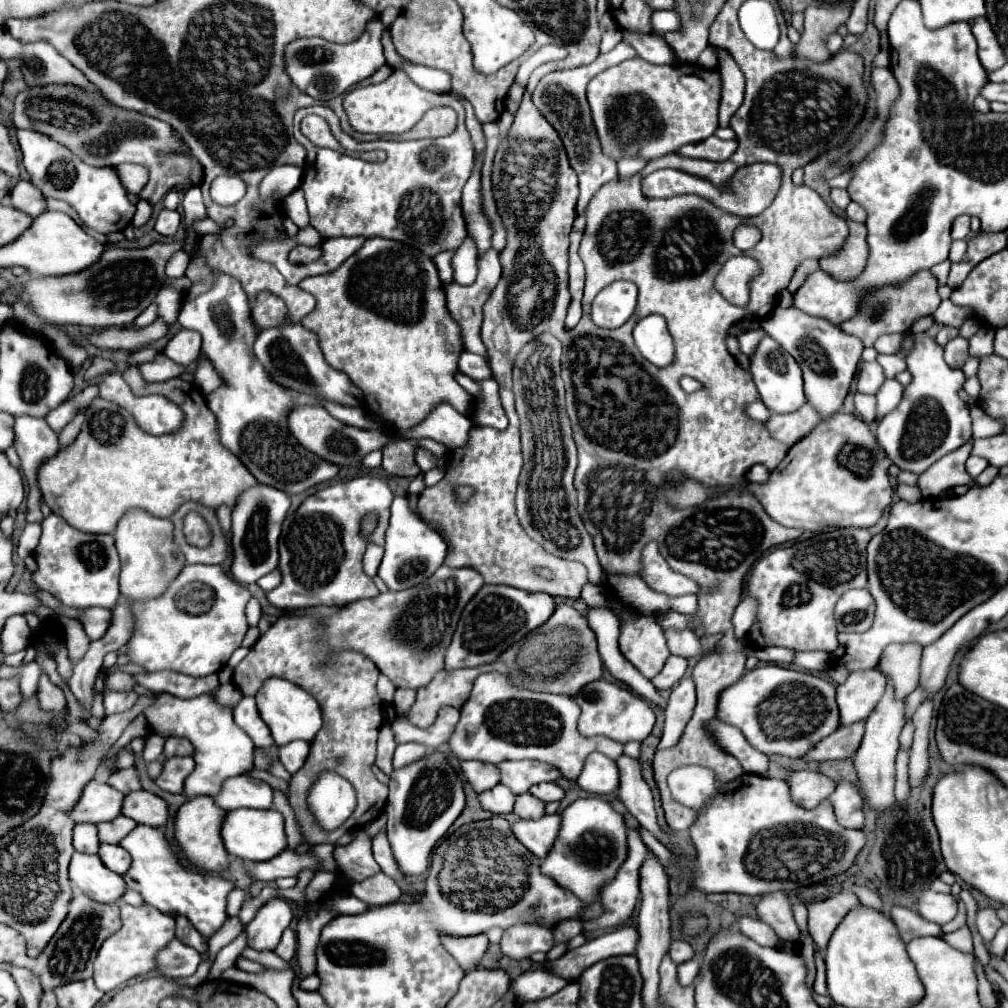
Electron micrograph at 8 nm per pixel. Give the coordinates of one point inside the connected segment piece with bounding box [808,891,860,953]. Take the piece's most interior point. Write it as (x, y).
(823, 918)

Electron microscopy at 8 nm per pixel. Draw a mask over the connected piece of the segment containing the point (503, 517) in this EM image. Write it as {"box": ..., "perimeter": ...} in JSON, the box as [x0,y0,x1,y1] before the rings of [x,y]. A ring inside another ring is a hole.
{"box":[418,427,588,599],"perimeter":[[[472,427],[468,443],[451,452],[448,471],[443,479],[434,487],[426,487],[418,499],[422,517],[438,521],[450,537],[452,551],[446,557],[446,565],[476,569],[484,577],[484,583],[490,585],[510,585],[524,591],[544,591],[552,597],[564,599],[579,598],[582,587],[588,583],[586,567],[577,561],[561,562],[556,555],[548,554],[540,543],[528,537],[516,515],[518,475],[524,464],[520,427],[507,427],[501,434],[494,434],[494,429]],[[466,485],[472,487],[474,493],[464,503],[458,503],[456,487]],[[534,567],[552,569],[554,579],[536,579]]]}

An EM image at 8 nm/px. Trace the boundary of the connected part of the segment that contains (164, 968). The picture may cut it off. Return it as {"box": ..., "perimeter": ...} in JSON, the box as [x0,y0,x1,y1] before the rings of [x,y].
{"box":[156,939,202,979],"perimeter":[[[172,939],[162,951],[156,953],[156,973],[168,979],[184,979],[194,975],[200,961],[202,957],[196,949],[186,947],[178,939]]]}

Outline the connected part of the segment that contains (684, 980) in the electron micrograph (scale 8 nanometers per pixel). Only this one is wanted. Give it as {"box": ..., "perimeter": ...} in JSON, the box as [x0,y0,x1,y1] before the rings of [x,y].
{"box":[678,957,700,985],"perimeter":[[[698,957],[680,963],[678,965],[678,981],[680,981],[680,985],[692,985],[694,979],[696,979],[696,975],[698,975],[698,971],[700,971]]]}

